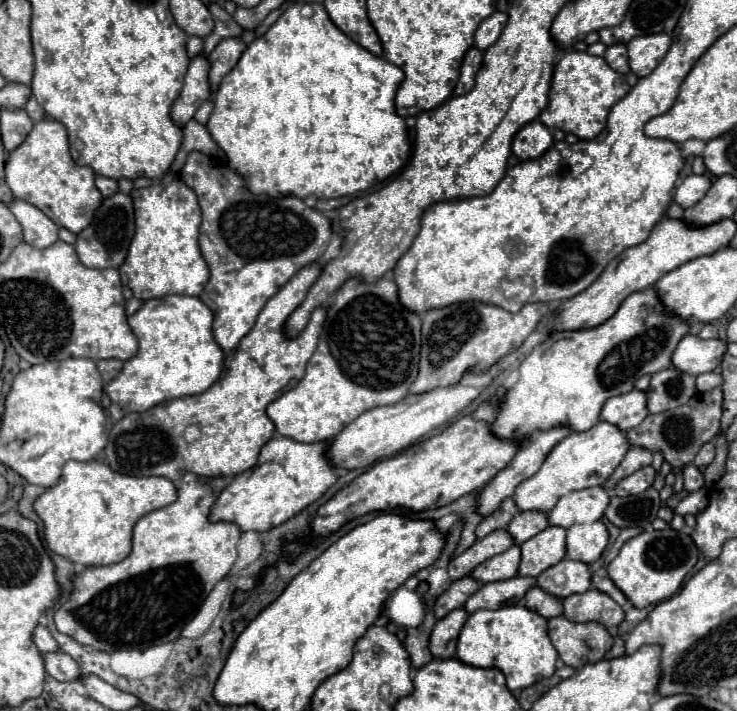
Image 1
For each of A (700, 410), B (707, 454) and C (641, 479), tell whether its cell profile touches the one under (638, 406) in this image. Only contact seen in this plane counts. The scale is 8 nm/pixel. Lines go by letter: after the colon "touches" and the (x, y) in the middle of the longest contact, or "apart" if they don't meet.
A: touches (638, 424)
B: apart
C: apart

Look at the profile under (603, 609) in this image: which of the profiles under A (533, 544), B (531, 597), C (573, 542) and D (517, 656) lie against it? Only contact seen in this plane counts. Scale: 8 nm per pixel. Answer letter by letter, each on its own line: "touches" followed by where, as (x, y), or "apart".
A: apart
B: touches (562, 607)
C: apart
D: apart

